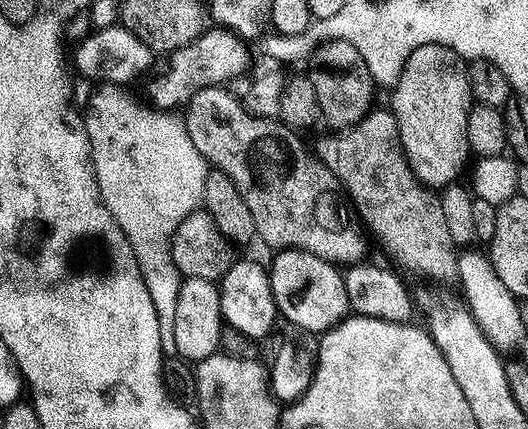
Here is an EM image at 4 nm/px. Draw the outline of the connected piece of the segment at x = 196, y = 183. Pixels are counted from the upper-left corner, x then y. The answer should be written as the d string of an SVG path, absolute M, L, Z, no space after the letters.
M114 82L104 83L103 86L104 88L96 90L95 97L91 100L91 113L86 113L85 116L97 186L101 190L101 198L109 214L113 214L125 238L129 238L129 246L133 246L141 278L145 278L149 298L153 298L153 310L157 310L161 350L164 357L171 358L177 353L177 342L173 342L173 314L177 310L177 290L181 279L173 262L171 240L175 237L177 226L181 226L188 214L202 205L203 187L209 165L193 144L193 138L189 136L182 115L171 116L175 114L167 110L150 112L126 92L126 87Z

